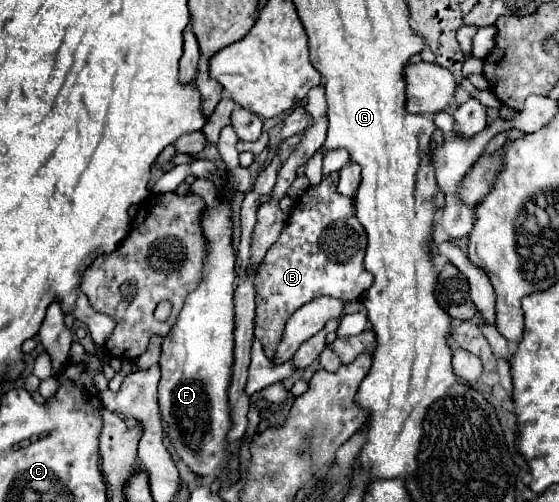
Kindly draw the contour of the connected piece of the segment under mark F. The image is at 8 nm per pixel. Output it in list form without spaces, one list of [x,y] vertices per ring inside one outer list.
[[[224,196],[202,214],[206,238],[204,274],[200,286],[188,294],[176,324],[162,344],[162,380],[158,386],[160,412],[170,426],[176,454],[194,474],[224,476],[226,434],[230,430],[228,386],[234,360],[234,286],[236,252],[232,248],[232,202]]]

